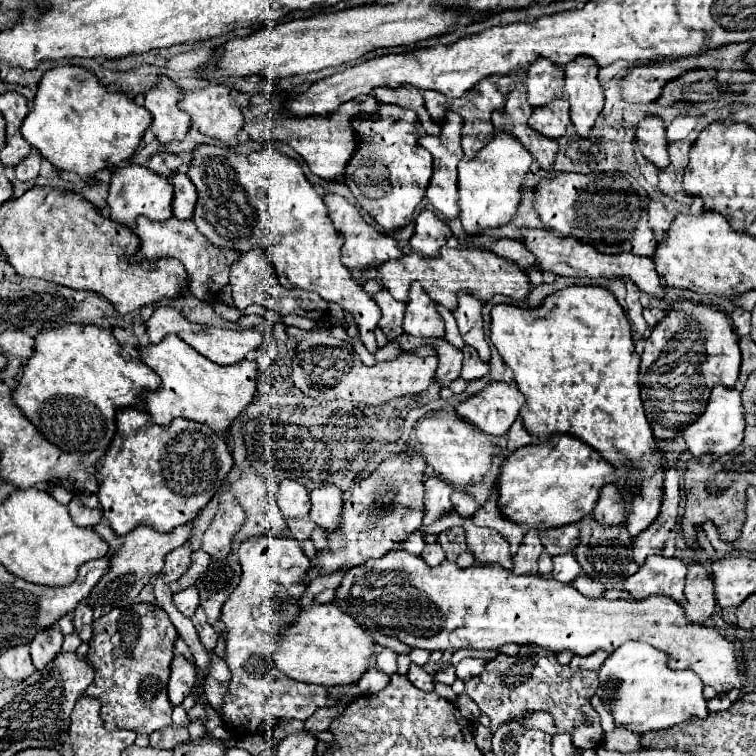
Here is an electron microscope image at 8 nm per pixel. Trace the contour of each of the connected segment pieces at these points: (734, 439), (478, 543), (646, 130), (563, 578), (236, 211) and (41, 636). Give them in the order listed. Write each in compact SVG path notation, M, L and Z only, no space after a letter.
M726 386L712 388L712 394L710 394L710 400L708 400L704 414L684 430L684 440L688 444L688 450L694 456L712 454L714 458L718 458L726 452L732 452L742 442L744 428L746 428L746 420L744 420L746 408L744 408L740 394L742 392L736 388L726 388Z
M464 516L464 530L466 530L466 542L468 548L474 552L476 562L480 564L500 564L504 568L512 568L512 554L510 554L510 544L502 534L494 530L480 528L472 522L472 516Z
M646 116L636 130L636 138L640 144L640 152L646 160L656 164L658 168L668 166L668 140L666 126L660 116Z
M568 552L568 554L558 554L558 556L552 556L554 560L554 570L552 570L552 576L554 580L558 582L566 582L570 584L582 570L580 570L580 564L576 562L576 558Z
M200 144L192 152L190 168L186 174L198 190L198 204L192 220L196 228L212 244L226 246L238 252L246 252L254 246L262 248L270 256L278 280L284 288L304 288L320 294L324 300L338 302L344 310L350 310L360 328L360 340L364 342L368 352L372 354L376 352L372 330L378 326L380 320L378 304L362 290L362 286L352 278L350 270L340 262L342 236L338 234L338 230L334 230L322 196L312 188L312 184L302 172L302 166L294 158L278 150L258 150L248 156L242 156L242 154L230 154L226 146Z
M52 624L34 636L34 640L30 642L30 654L38 670L42 670L42 666L46 666L46 662L50 662L50 658L54 658L54 654L60 652L62 638L64 636L58 624Z

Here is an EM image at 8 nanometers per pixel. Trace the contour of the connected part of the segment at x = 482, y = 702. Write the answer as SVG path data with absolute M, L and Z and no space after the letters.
M524 644L516 656L498 654L492 658L484 672L474 678L466 678L466 694L478 704L478 708L490 716L490 730L494 732L502 722L522 714L524 710L542 710L552 714L558 732L572 732L576 748L596 748L602 744L600 716L590 706L590 696L596 692L598 680L588 670L570 670L556 660L556 654L536 646Z

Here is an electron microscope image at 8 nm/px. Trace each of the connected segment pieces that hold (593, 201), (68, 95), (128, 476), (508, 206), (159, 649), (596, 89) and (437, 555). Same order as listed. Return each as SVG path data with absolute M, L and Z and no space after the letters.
M556 172L554 178L542 178L534 188L534 210L546 228L574 236L580 242L590 242L604 254L632 252L638 256L652 256L656 250L656 236L648 226L648 194L636 178L624 172L576 174Z
M68 64L44 72L30 114L22 122L22 136L28 142L32 142L32 146L42 154L42 158L50 160L56 168L76 172L82 178L92 178L98 170L110 168L108 164L128 160L136 152L140 136L146 132L150 122L152 122L150 110L138 106L130 96L126 96L120 90L108 92L108 88L88 68Z
M130 406L116 412L116 426L114 442L96 462L98 498L116 536L124 536L138 526L170 532L194 520L234 466L224 438L206 424L174 418L170 426L158 426L150 424L146 412Z
M496 130L492 140L474 156L462 158L458 164L460 220L466 234L480 234L486 228L500 228L512 220L520 204L520 190L532 156L510 132Z
M140 603L112 608L94 620L88 660L96 668L96 678L86 694L102 700L100 716L108 730L128 728L136 734L150 734L172 722L172 704L168 700L170 662L178 632L168 614L155 604Z
M578 56L564 68L564 92L570 100L572 124L584 138L590 136L590 128L604 108L604 88L598 80L598 70L590 56Z
M430 542L430 544L426 544L426 548L424 548L424 552L420 554L424 560L426 560L426 564L430 564L430 566L438 566L440 562L444 562L444 558L446 558L446 554L444 554L444 550L442 550L442 546L438 544L438 542Z

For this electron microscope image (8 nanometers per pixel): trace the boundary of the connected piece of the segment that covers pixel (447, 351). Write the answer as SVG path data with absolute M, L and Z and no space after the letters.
M446 338L430 342L438 352L438 370L436 376L440 384L450 384L460 376L462 370L462 350L454 348Z

